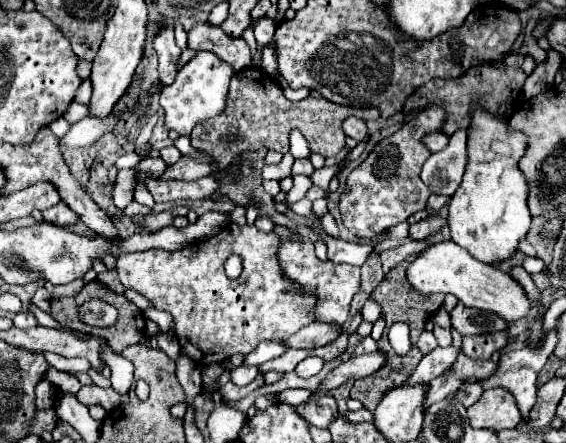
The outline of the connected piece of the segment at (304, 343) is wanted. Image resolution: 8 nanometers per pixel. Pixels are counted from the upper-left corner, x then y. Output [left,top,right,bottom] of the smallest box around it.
[286,323,342,349]

